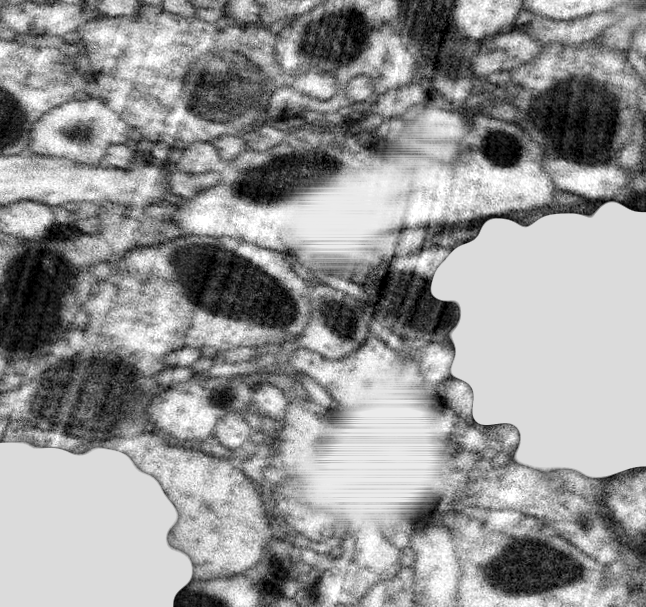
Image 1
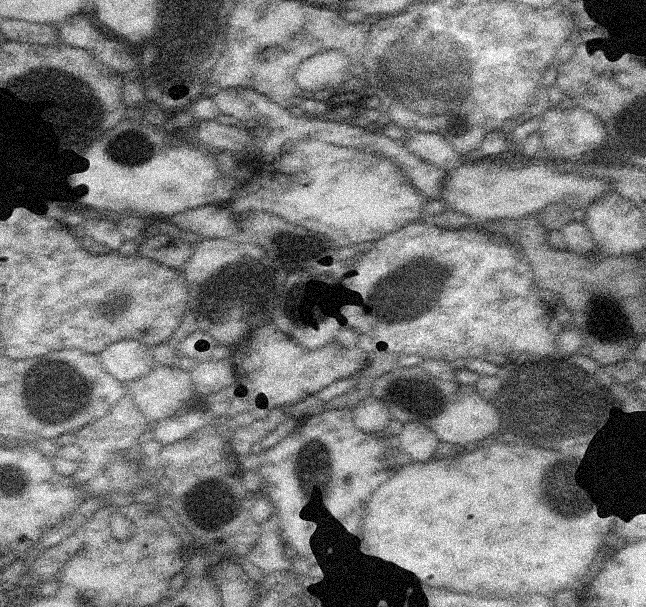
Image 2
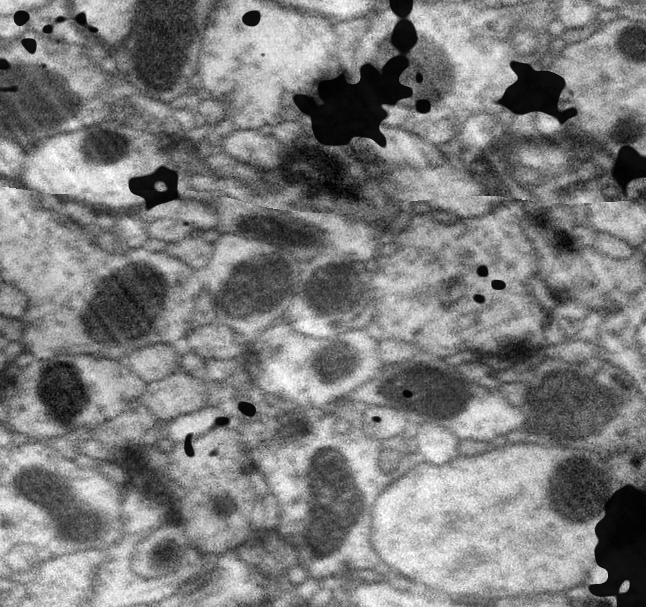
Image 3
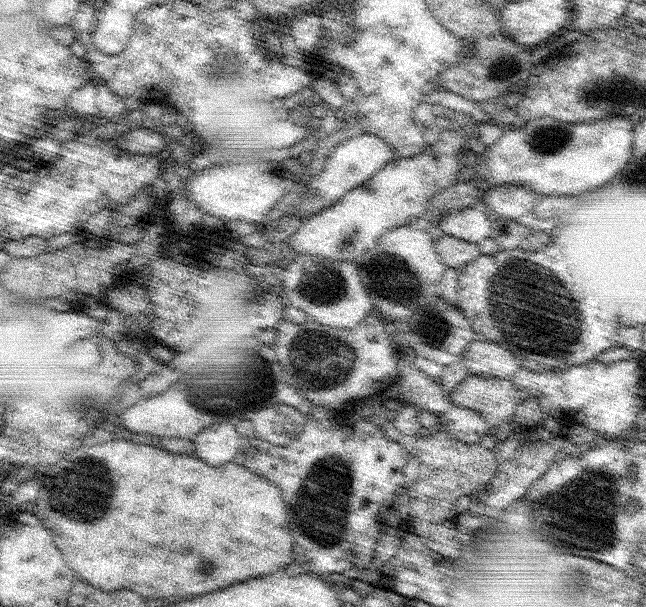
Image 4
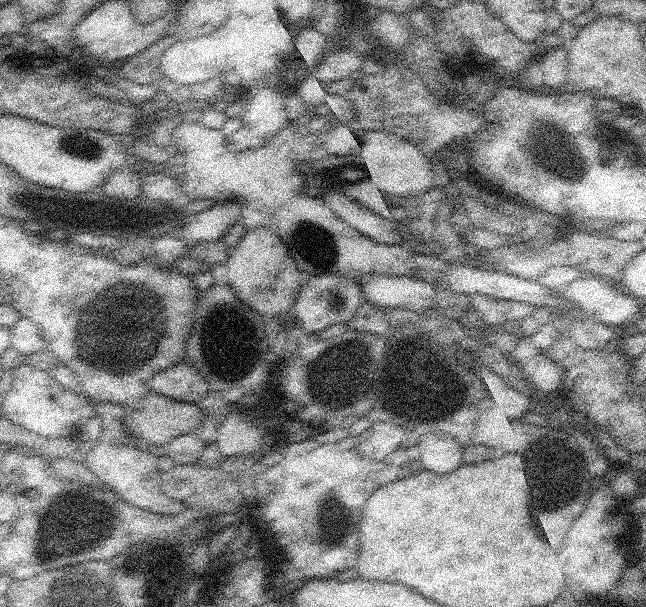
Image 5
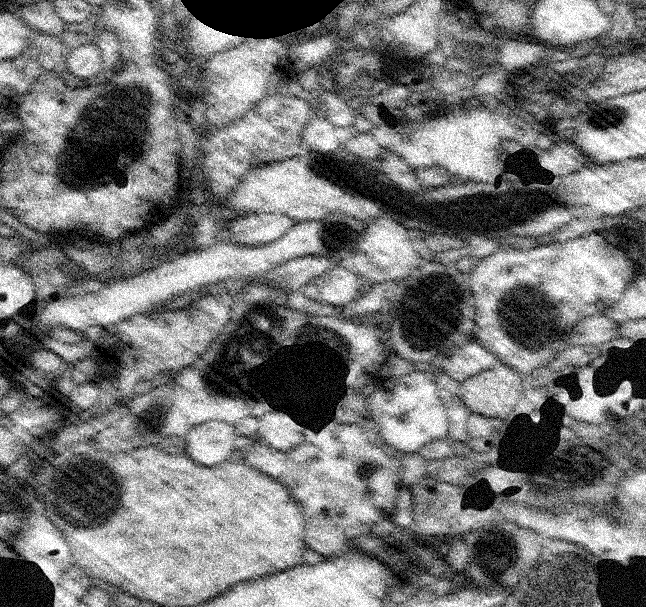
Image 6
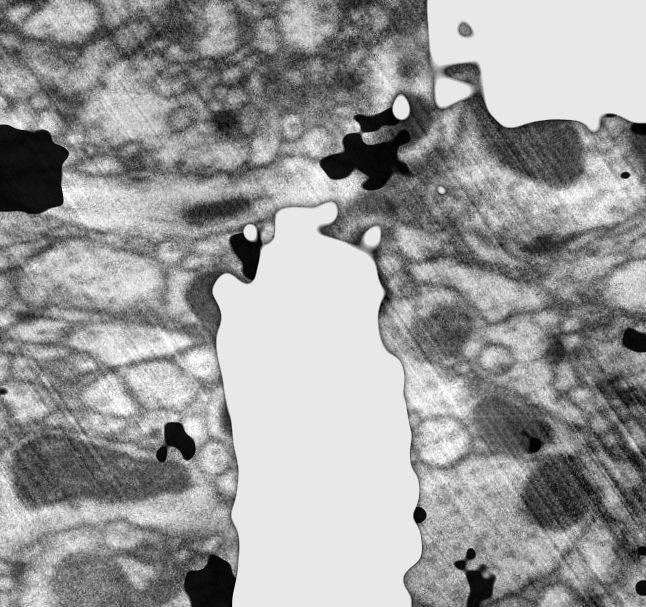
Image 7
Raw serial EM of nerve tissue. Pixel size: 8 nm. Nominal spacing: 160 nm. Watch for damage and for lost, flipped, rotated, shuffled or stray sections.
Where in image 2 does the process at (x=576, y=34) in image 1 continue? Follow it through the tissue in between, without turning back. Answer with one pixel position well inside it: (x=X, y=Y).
(x=41, y=34)

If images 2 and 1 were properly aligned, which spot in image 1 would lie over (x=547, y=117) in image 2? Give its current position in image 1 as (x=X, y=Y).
(x=98, y=117)

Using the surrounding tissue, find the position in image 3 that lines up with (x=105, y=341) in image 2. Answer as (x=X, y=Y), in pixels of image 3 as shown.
(x=118, y=341)

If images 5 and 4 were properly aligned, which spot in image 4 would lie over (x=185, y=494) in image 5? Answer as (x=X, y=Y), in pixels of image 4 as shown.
(x=471, y=474)

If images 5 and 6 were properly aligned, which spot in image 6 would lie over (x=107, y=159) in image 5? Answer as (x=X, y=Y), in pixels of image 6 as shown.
(x=549, y=145)

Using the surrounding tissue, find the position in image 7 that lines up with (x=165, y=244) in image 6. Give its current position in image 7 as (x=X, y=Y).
(x=480, y=244)

